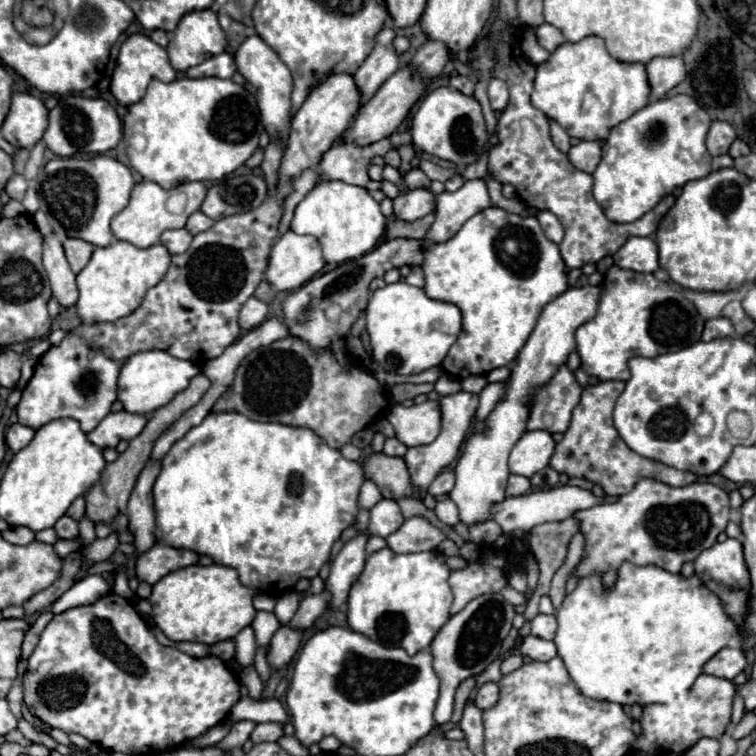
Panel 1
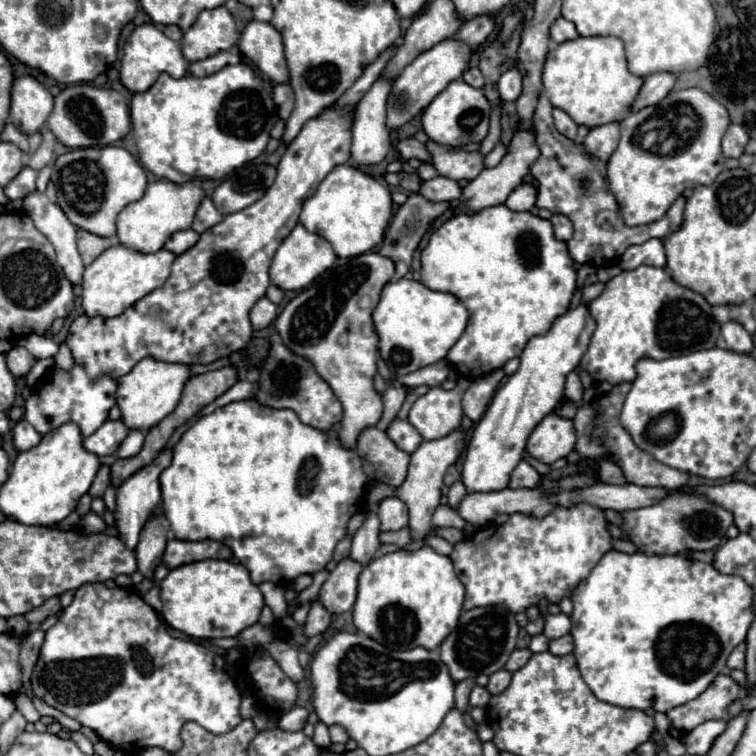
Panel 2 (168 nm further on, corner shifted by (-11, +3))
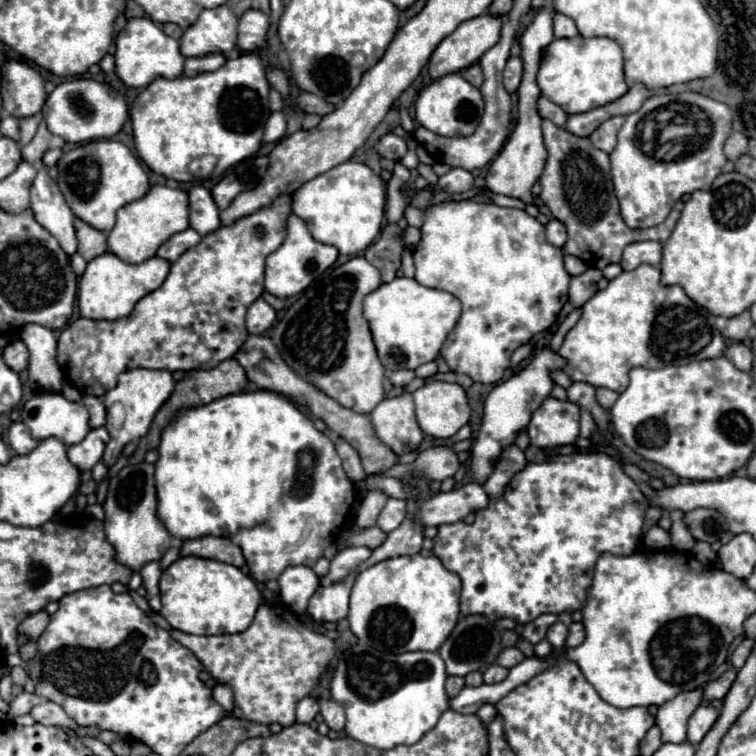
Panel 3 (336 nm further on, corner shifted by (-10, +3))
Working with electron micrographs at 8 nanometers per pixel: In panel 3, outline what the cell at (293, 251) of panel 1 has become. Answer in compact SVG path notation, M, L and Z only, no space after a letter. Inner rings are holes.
M294 213L288 217L288 231L286 233L288 235L286 235L284 243L274 253L270 253L266 259L266 279L264 279L264 289L276 297L282 297L282 299L304 291L314 281L314 277L324 273L338 259L338 249L332 245L318 243L308 233L306 223Z

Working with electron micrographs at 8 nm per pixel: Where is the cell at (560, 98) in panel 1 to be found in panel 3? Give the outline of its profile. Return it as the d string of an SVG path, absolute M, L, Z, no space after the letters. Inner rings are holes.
M578 35L572 39L554 39L542 55L538 87L544 97L560 105L568 115L586 113L598 105L608 105L628 91L628 83L624 79L622 49L608 37L586 39Z

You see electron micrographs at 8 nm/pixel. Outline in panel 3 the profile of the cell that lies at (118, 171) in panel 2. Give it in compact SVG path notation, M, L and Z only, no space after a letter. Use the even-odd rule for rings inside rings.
M90 141L68 153L58 161L58 187L66 197L72 213L100 231L114 227L116 211L126 203L140 199L148 189L148 174L144 165L120 141Z

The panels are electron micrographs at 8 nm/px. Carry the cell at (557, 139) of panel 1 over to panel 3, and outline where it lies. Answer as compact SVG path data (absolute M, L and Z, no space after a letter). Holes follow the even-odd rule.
M540 97L538 99L538 113L544 117L544 119L550 119L554 125L558 125L558 127L564 127L566 125L566 113L556 105L556 103L552 103L550 99L546 99L546 97Z

